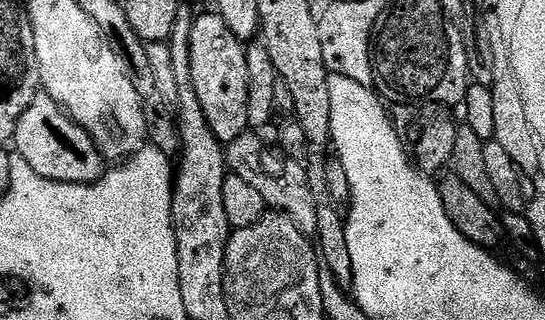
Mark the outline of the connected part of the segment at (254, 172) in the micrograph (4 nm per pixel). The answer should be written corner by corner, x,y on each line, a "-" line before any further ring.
249,129
243,135
239,135
226,147
226,167
231,174
242,177
242,181
250,181
258,193
262,193
265,204
271,210
288,215
302,229
306,236
315,236
318,229
318,209
314,209
314,197
310,193
310,181
308,169
303,162
285,162
284,172
281,175
271,175
264,168
264,159
260,154
264,151
264,143
259,139
255,130

